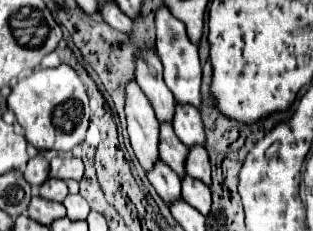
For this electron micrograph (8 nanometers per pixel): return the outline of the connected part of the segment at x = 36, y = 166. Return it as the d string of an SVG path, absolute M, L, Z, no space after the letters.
M38 154L38 156L34 156L34 158L28 160L28 164L24 168L24 178L32 186L40 186L42 182L48 180L48 176L50 176L48 170L50 170L48 160L42 154Z

